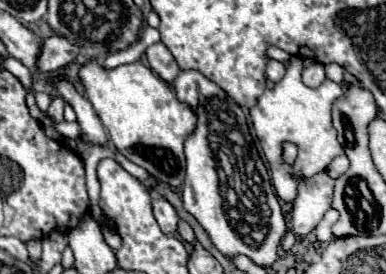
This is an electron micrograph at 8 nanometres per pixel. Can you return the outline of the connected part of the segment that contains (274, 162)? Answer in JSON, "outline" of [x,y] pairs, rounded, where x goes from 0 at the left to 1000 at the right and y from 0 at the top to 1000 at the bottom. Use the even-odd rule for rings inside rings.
{"outline":[[[756,204],[736,285],[710,321],[684,328],[668,372],[648,394],[663,496],[699,599],[705,672],[736,737],[756,737],[767,723],[767,657],[756,657],[756,628],[772,628],[782,650],[803,650],[808,635],[839,628],[870,569],[891,562],[891,533],[876,518],[870,467],[860,453],[860,380],[891,350],[891,321],[860,292],[839,292],[824,321],[798,321],[782,299],[782,255],[788,226]],[[741,511],[772,526],[777,540],[767,606],[741,606],[725,591],[725,526]]]}

